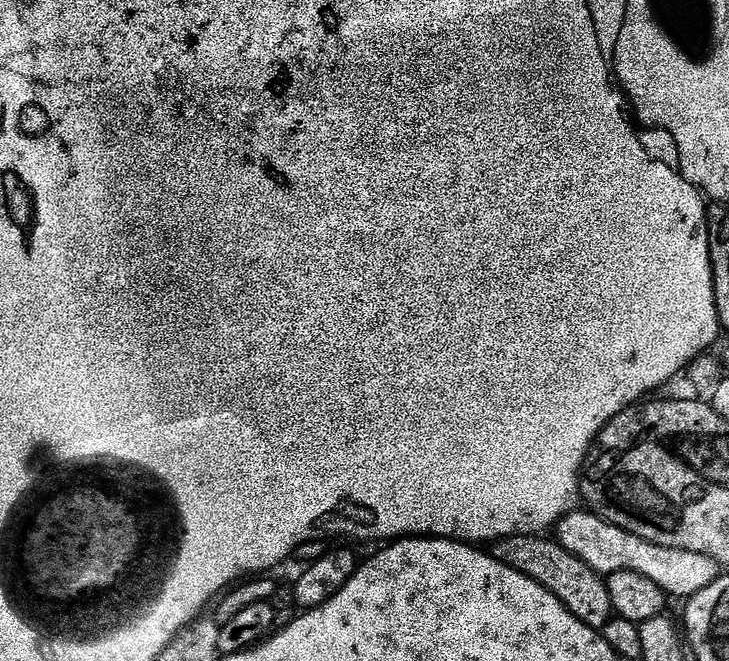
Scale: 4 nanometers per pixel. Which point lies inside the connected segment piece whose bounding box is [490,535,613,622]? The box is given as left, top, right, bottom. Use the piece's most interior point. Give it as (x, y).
(584, 591)

